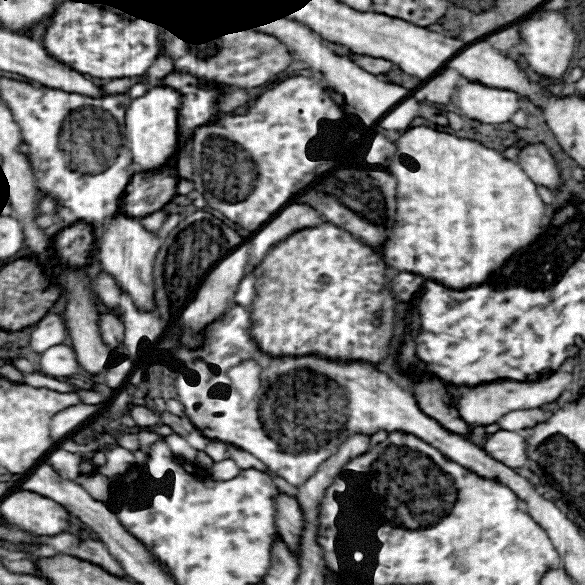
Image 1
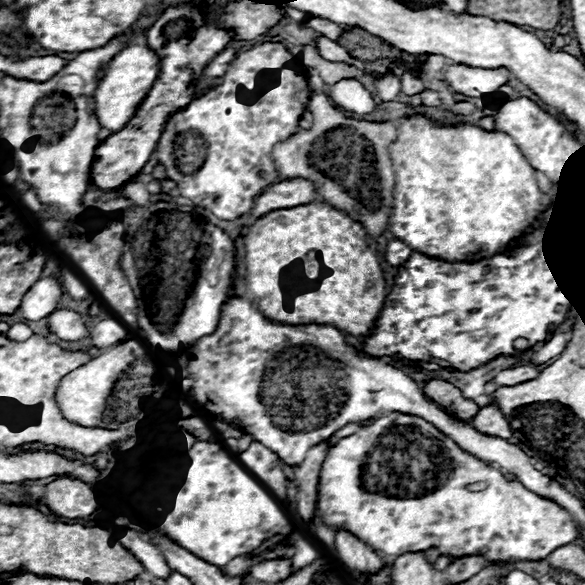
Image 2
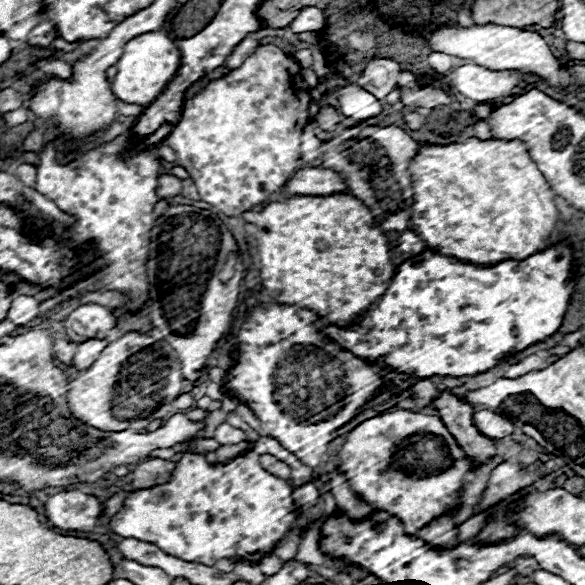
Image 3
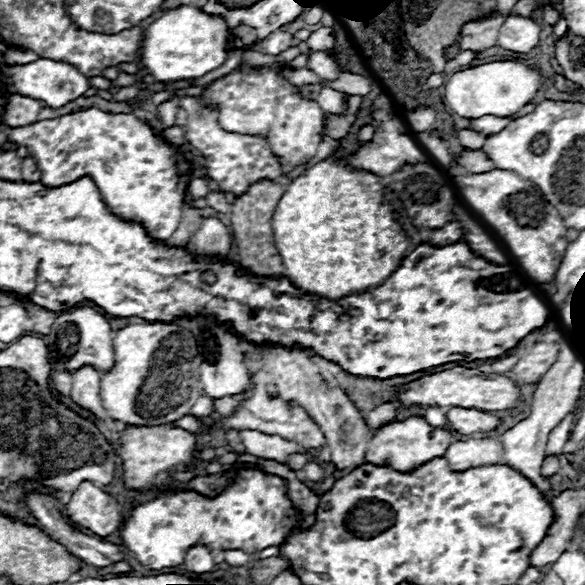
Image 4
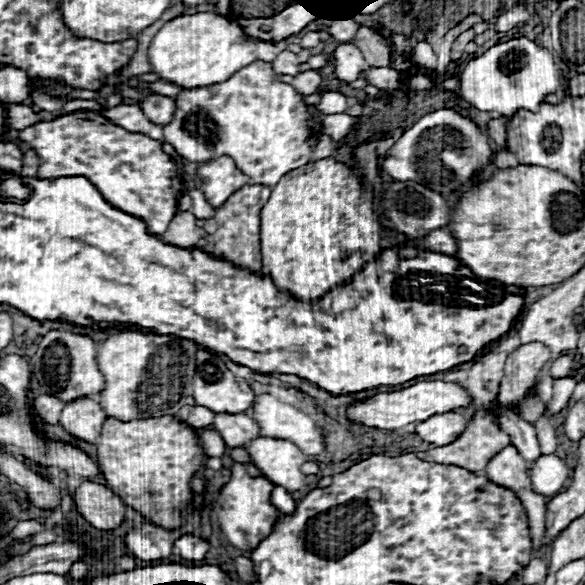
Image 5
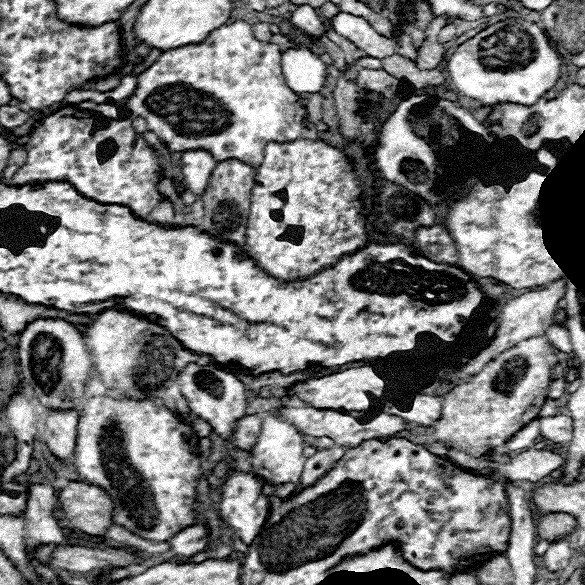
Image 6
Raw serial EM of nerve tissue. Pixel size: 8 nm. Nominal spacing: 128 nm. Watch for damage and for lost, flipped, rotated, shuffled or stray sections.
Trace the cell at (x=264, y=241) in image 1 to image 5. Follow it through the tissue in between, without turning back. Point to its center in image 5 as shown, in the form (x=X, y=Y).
(x=442, y=149)

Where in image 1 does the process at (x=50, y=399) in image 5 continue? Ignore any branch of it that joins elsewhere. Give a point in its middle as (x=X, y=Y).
(x=61, y=361)

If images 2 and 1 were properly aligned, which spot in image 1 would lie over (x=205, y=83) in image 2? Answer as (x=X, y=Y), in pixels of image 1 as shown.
(x=236, y=115)

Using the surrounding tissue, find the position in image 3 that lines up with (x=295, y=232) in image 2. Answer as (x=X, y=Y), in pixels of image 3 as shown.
(x=304, y=225)

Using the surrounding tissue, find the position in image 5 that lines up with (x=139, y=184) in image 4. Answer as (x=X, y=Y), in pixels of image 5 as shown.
(x=134, y=189)

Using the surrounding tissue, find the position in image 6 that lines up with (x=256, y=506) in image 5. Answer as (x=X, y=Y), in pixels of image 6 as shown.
(x=250, y=503)

